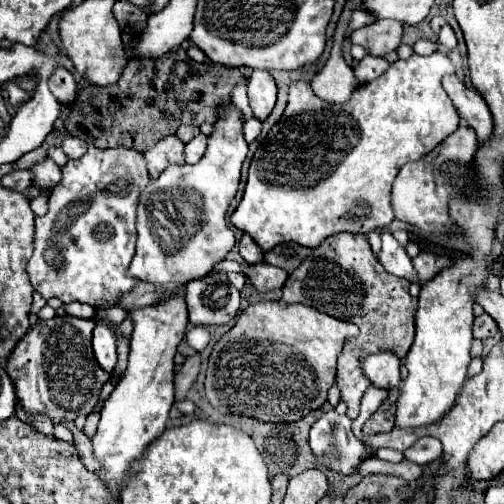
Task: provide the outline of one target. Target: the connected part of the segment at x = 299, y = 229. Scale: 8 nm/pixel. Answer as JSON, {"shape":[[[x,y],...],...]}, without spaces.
{"shape":[[[412,54],[408,60],[396,60],[376,80],[360,84],[344,104],[320,100],[312,92],[310,82],[292,82],[288,106],[256,150],[244,196],[230,216],[230,222],[250,234],[264,252],[280,242],[316,248],[322,240],[338,232],[368,234],[388,228],[394,220],[390,190],[398,170],[406,162],[426,156],[458,128],[460,116],[442,88],[442,78],[448,74],[456,74],[456,66],[446,54]]]}

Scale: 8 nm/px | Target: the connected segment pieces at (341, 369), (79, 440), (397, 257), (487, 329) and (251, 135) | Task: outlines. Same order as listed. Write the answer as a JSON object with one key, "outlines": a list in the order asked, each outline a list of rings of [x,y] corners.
{"outlines":[[[[352,346],[350,348],[344,348],[338,356],[338,376],[336,376],[336,386],[340,388],[342,392],[342,400],[346,402],[348,406],[348,412],[346,416],[348,418],[356,418],[358,416],[358,406],[360,406],[360,400],[364,396],[364,392],[368,390],[370,381],[364,374],[362,374],[362,368],[360,368],[360,362],[358,358],[354,356],[352,352]]],[[[76,430],[76,432],[74,432],[74,446],[78,448],[80,458],[82,458],[82,462],[86,464],[86,468],[92,470],[92,472],[96,472],[98,462],[96,462],[94,454],[92,454],[92,442],[90,442],[90,438],[84,436],[80,430]]],[[[390,232],[382,234],[382,250],[378,252],[378,260],[386,272],[406,278],[408,282],[416,282],[416,284],[424,286],[424,282],[418,280],[418,274],[412,266],[412,260],[406,254],[406,250],[392,238]]],[[[482,314],[474,318],[474,338],[490,338],[496,336],[500,332],[500,328],[496,328],[496,320],[490,318],[490,314]]],[[[250,118],[244,122],[244,138],[246,142],[253,142],[257,139],[262,130],[262,122],[256,118]]]]}

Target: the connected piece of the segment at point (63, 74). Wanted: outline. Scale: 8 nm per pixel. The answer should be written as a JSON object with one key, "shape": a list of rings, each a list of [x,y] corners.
{"shape":[[[58,68],[58,70],[52,74],[50,90],[52,90],[52,94],[54,94],[62,104],[70,104],[70,102],[76,100],[78,84],[76,84],[74,76],[72,76],[66,68]]]}

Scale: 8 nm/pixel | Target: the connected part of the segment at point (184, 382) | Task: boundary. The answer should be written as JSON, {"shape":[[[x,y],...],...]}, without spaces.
{"shape":[[[194,354],[186,358],[180,372],[174,376],[174,388],[176,388],[176,400],[184,400],[188,396],[190,386],[194,384],[196,376],[200,372],[200,354]]]}

